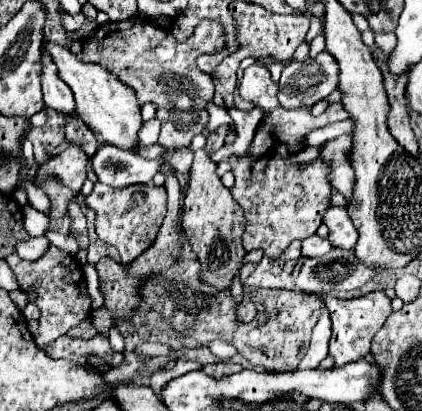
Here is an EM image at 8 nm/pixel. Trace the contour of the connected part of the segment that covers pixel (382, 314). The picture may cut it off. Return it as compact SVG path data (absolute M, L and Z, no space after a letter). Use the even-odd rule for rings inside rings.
M373 291L357 299L335 299L325 297L325 305L331 311L331 323L333 323L333 335L329 341L329 355L335 359L335 367L343 367L351 361L363 359L371 355L371 339L373 335L383 327L391 313L391 299L385 295L385 291Z

